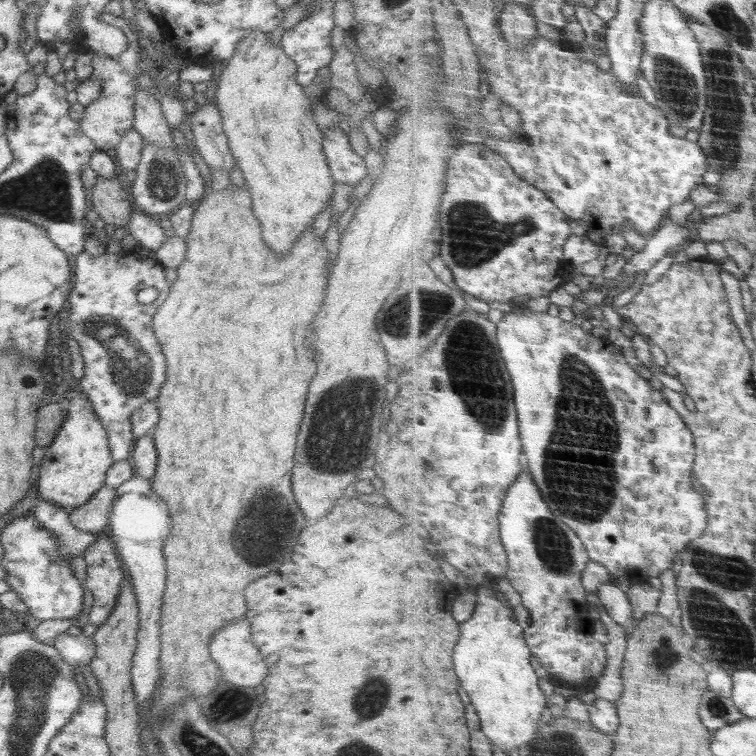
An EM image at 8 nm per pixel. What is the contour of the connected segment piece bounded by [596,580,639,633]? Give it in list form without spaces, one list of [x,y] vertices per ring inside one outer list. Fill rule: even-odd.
[[[610,581],[599,587],[596,599],[599,605],[604,606],[607,611],[621,624],[628,632],[636,630],[638,622],[634,618],[634,606],[630,604],[630,598],[625,590],[622,590],[617,583]]]

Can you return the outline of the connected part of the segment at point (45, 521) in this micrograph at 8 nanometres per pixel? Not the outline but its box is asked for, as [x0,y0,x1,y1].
[32,499,97,561]

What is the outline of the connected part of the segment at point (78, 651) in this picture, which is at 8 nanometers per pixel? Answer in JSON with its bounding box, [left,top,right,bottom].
[54,634,96,667]

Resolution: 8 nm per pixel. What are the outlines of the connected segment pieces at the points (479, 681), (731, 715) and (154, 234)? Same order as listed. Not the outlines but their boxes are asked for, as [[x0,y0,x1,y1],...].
[[456,584,549,754],[700,688,747,734],[125,210,167,252]]

